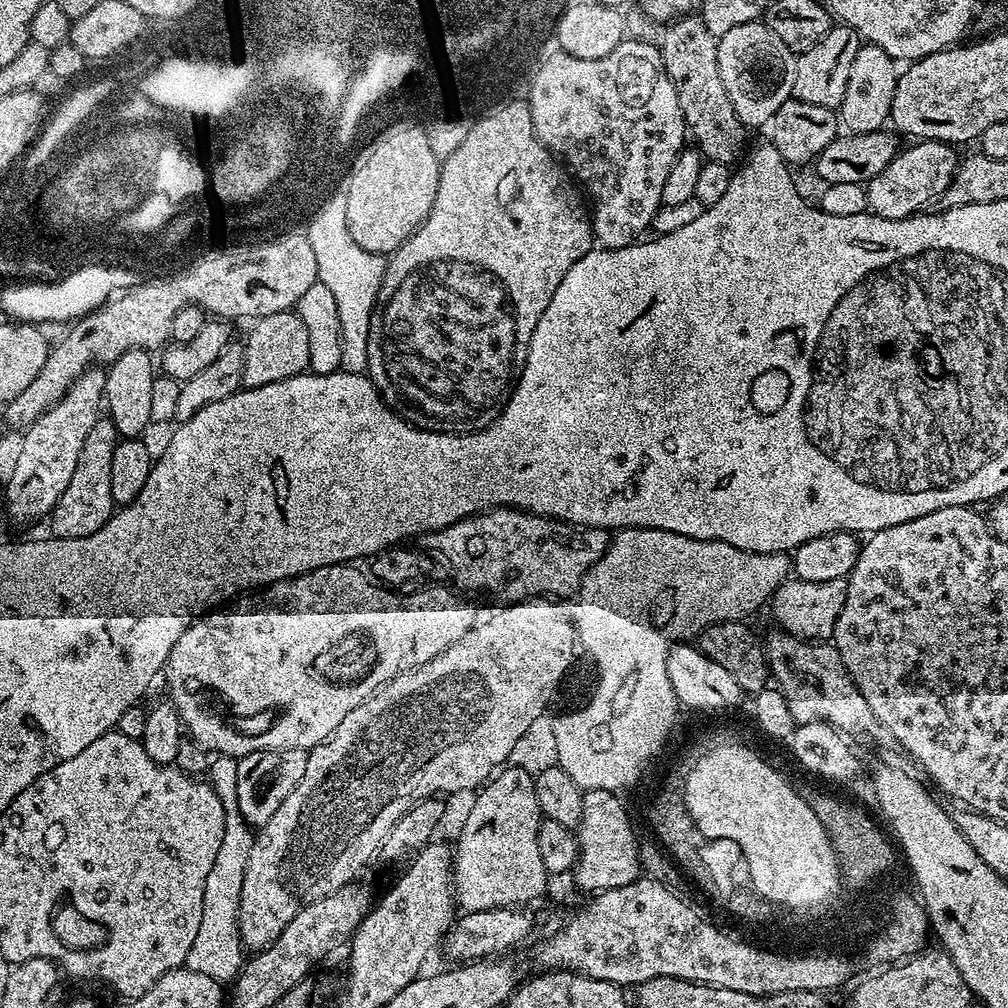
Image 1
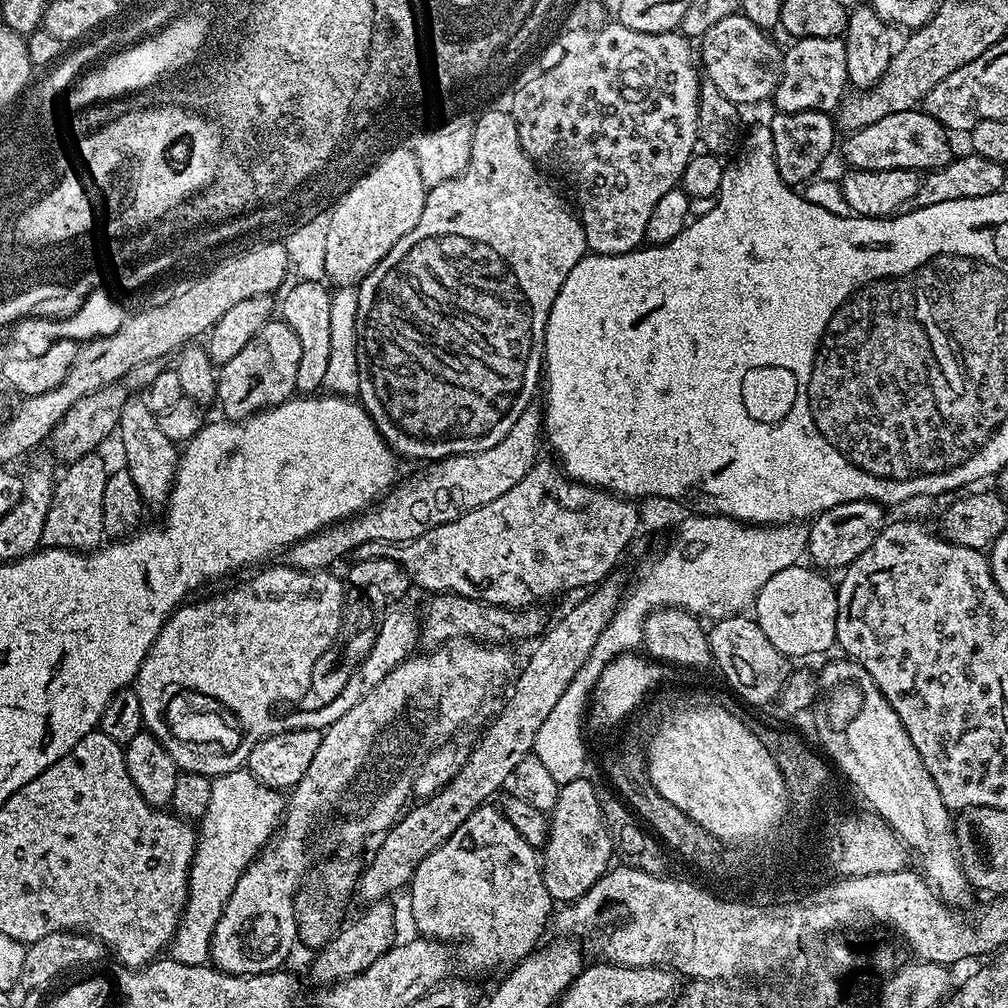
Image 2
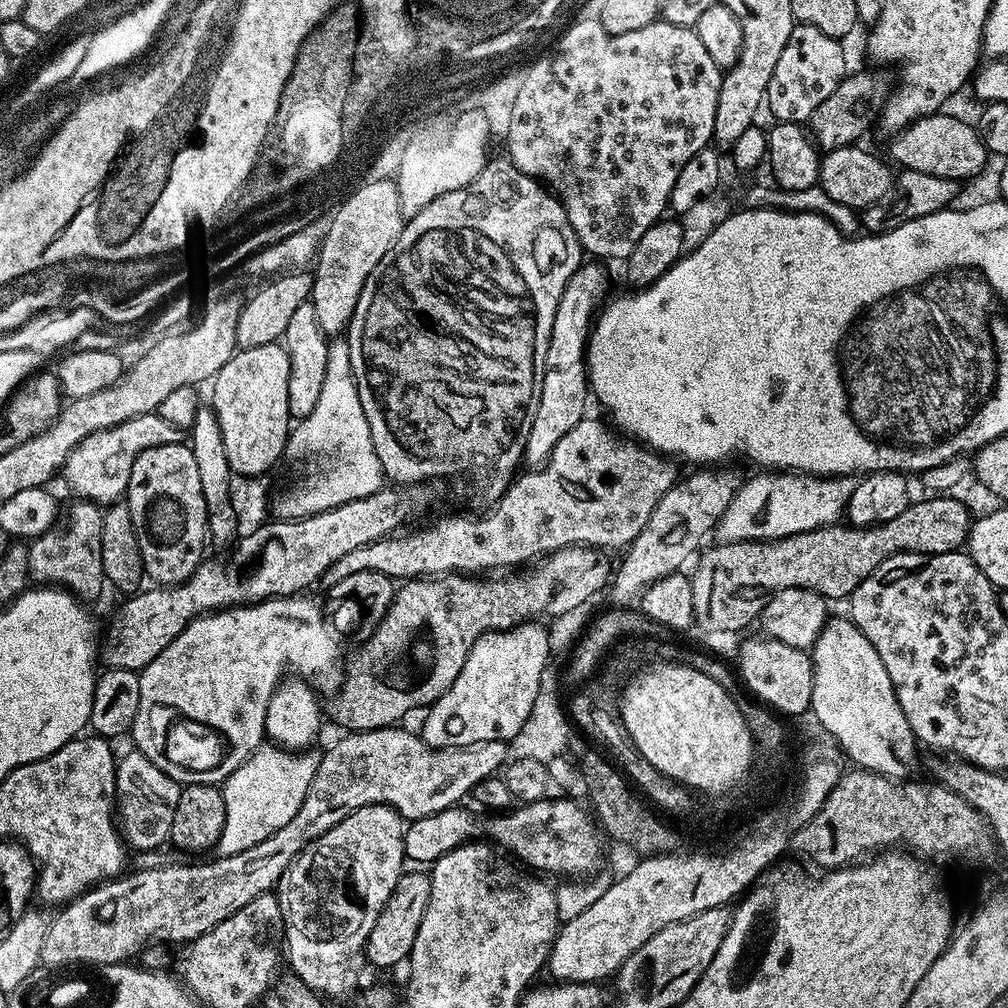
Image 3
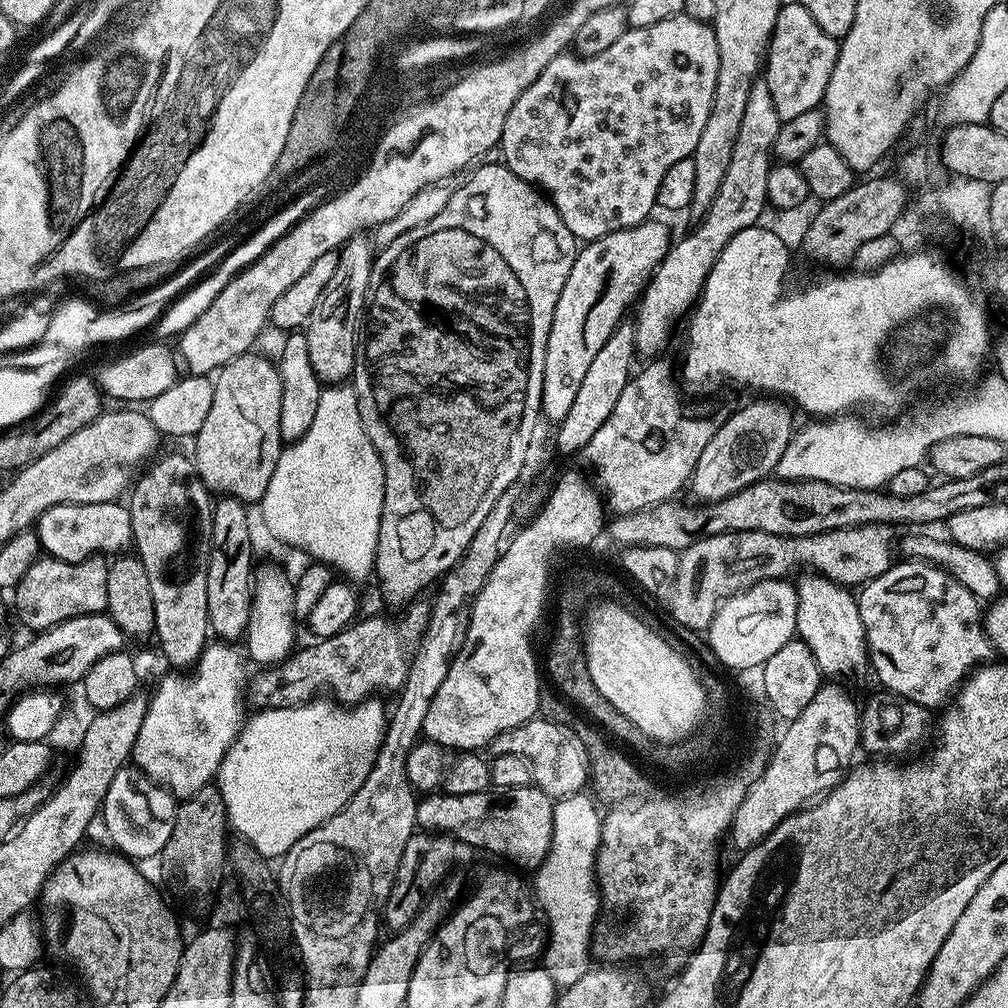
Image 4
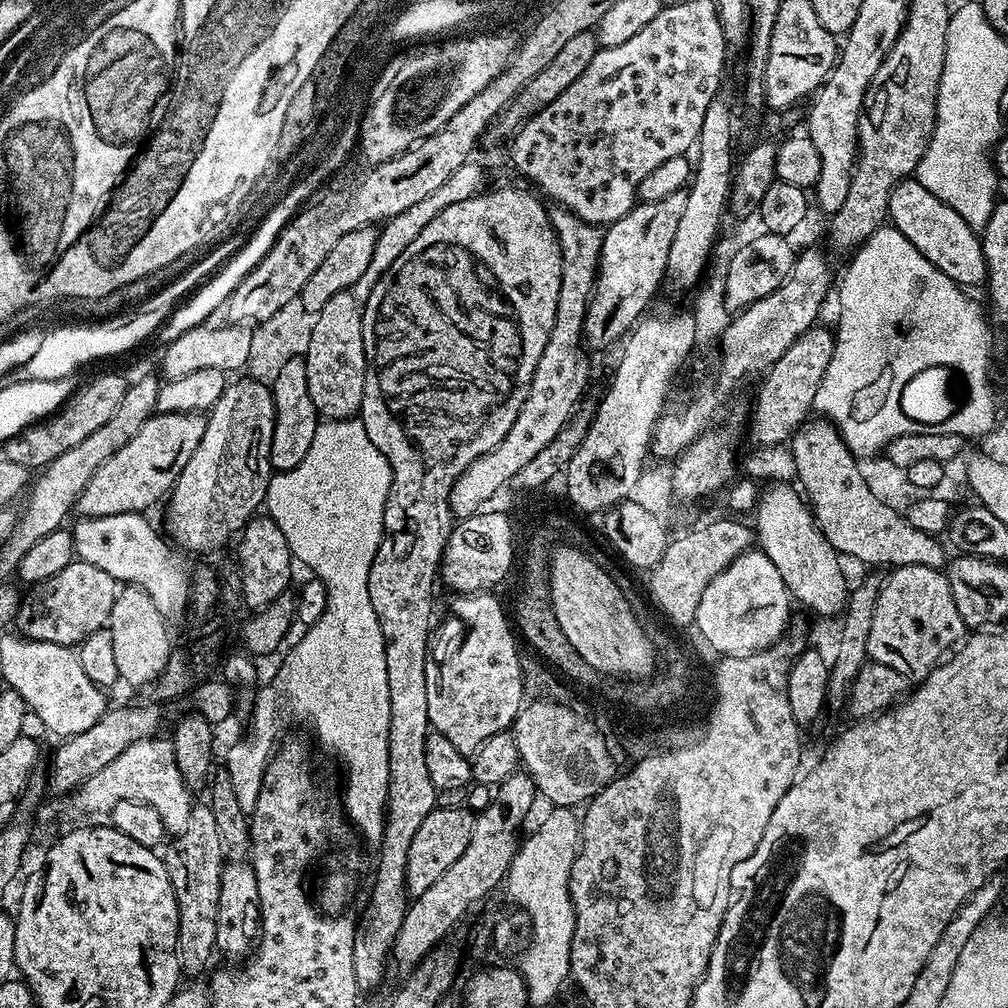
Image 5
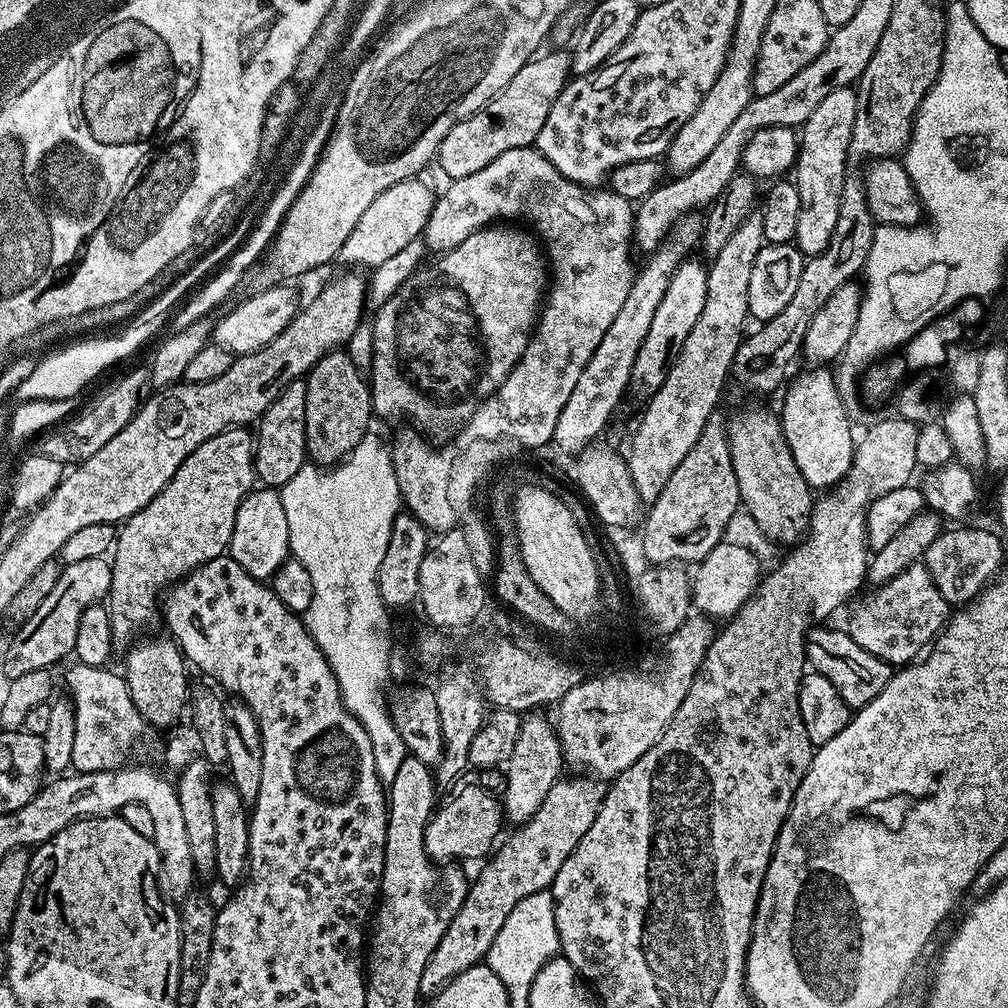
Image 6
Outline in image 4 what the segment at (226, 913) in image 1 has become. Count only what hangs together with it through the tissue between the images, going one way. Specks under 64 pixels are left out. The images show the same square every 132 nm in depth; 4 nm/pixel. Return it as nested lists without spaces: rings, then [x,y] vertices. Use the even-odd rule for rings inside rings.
[[[317,698],[308,701],[307,704],[299,704],[296,708],[261,708],[253,711],[251,715],[244,721],[244,727],[237,734],[235,742],[230,746],[230,750],[226,750],[226,754],[222,758],[222,766],[217,772],[215,783],[221,792],[222,800],[225,803],[227,812],[227,823],[230,825],[231,831],[239,839],[245,840],[250,846],[254,846],[254,850],[258,850],[258,854],[262,854],[266,858],[283,858],[283,856],[292,849],[294,842],[298,842],[306,834],[310,834],[310,830],[314,830],[318,826],[322,826],[330,818],[334,818],[334,814],[338,814],[350,802],[352,795],[360,789],[362,782],[366,782],[366,774],[370,774],[370,770],[376,761],[376,755],[380,749],[380,743],[384,740],[384,729],[386,727],[386,708],[379,704],[379,699],[369,698],[363,700],[360,704],[345,706],[337,704],[328,698]]]

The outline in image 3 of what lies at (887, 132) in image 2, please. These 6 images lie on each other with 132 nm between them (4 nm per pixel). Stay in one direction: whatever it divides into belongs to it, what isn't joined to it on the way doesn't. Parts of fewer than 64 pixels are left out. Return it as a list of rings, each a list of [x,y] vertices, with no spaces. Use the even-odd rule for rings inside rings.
[[[944,115],[923,116],[895,133],[891,137],[892,156],[901,169],[922,170],[922,174],[938,174],[938,178],[965,182],[983,170],[984,163],[990,160],[990,153],[969,121],[967,124],[956,116]]]

